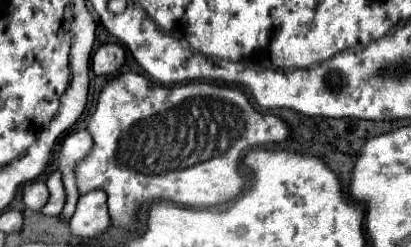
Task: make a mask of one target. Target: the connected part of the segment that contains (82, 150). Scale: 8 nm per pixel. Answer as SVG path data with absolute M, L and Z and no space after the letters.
M82 129L82 131L74 131L70 133L64 143L62 143L62 149L60 149L60 161L58 161L58 171L62 173L62 179L64 179L64 187L66 187L66 205L64 205L64 211L62 215L66 219L72 217L74 209L76 209L76 203L78 203L78 185L76 185L76 175L74 175L74 167L78 165L80 159L84 159L94 147L94 141L92 141L92 135Z

